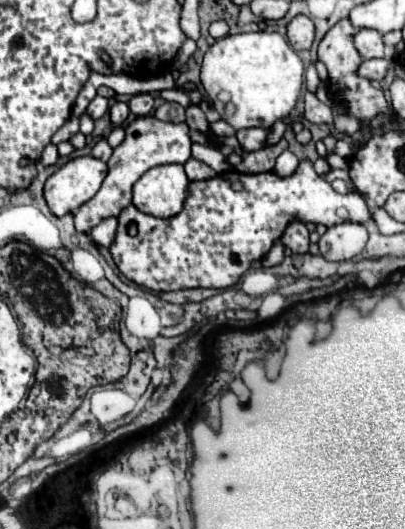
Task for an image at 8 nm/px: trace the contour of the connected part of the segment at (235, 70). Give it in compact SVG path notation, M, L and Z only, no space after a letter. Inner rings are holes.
M257 31L227 35L215 41L201 63L201 83L215 111L233 129L269 129L277 119L285 119L301 93L303 63L281 33Z

